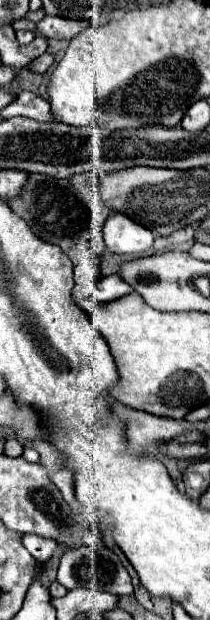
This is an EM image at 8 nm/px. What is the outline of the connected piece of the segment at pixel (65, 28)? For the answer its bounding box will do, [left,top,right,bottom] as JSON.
[36,17,93,39]

